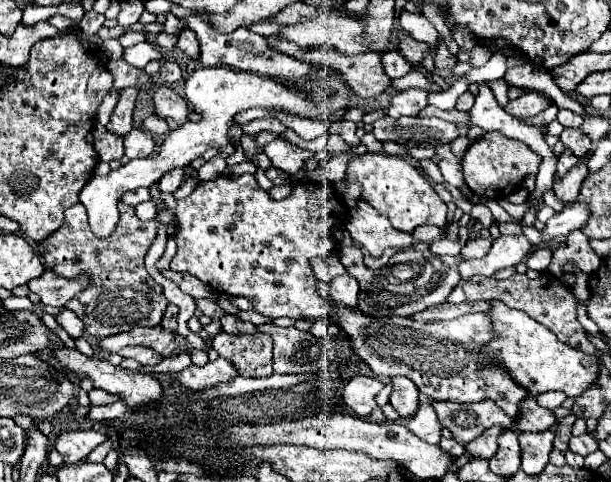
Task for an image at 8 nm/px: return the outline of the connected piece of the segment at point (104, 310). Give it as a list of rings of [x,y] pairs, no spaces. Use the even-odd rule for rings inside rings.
[[[119,200],[119,224],[109,238],[95,238],[87,224],[87,210],[81,202],[65,210],[65,220],[61,230],[53,232],[45,242],[37,244],[39,256],[49,270],[61,274],[63,278],[75,278],[81,272],[91,276],[89,288],[85,288],[77,298],[69,300],[65,308],[75,312],[89,336],[107,338],[113,334],[129,332],[135,326],[159,326],[167,300],[163,288],[145,270],[145,256],[157,238],[157,220],[139,220],[135,208]]]

